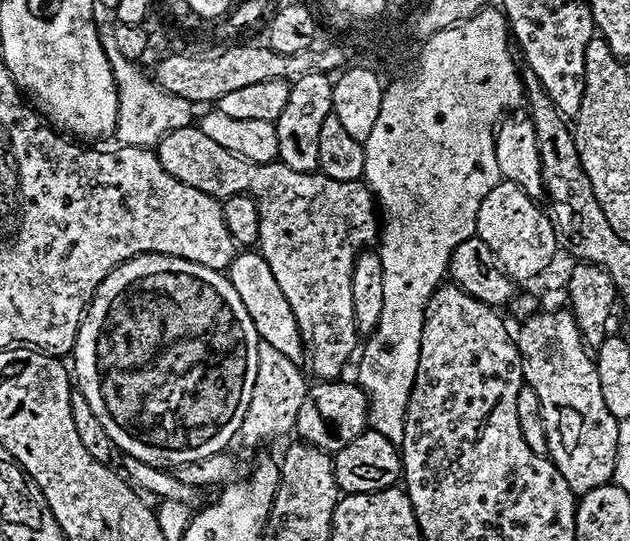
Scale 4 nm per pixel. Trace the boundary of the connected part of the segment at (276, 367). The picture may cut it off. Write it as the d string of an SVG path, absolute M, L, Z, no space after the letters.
M261 342L258 344L258 376L254 380L254 392L250 396L250 408L240 425L238 442L248 450L256 450L271 438L280 438L297 425L309 397L310 382L304 379L301 367L290 356L282 356L278 348Z

